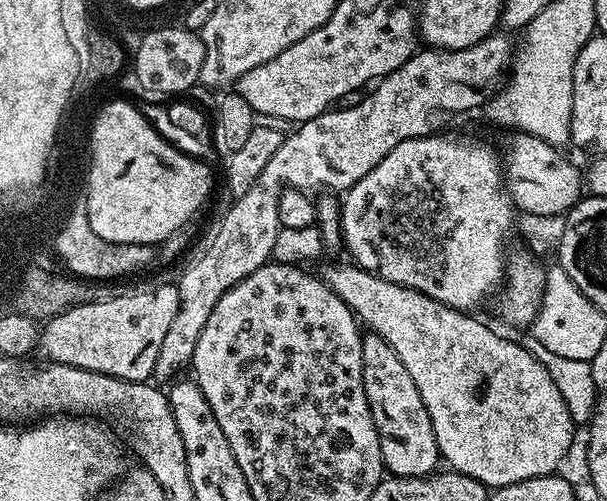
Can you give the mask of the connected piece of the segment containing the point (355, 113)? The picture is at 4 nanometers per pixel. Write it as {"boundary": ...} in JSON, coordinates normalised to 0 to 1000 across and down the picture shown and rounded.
{"boundary":[[[809,72],[784,86],[778,96],[763,100],[718,100],[713,96],[695,96],[680,108],[652,144],[646,144],[636,156],[628,158],[610,180],[606,200],[600,200],[586,216],[567,216],[565,220],[545,216],[534,222],[527,232],[496,246],[489,255],[479,257],[470,269],[466,285],[448,309],[448,319],[437,329],[427,355],[412,373],[402,391],[395,391],[379,411],[372,425],[364,429],[366,445],[353,467],[353,477],[339,491],[339,501],[290,557],[293,589],[297,591],[297,615],[290,623],[290,639],[277,655],[270,671],[270,687],[264,695],[264,711],[257,719],[254,754],[280,754],[287,758],[308,737],[310,727],[320,721],[320,697],[323,679],[329,679],[329,663],[349,631],[349,615],[356,615],[362,591],[376,583],[395,559],[415,551],[422,535],[437,531],[446,521],[455,487],[455,471],[460,463],[458,447],[458,403],[463,399],[468,375],[502,379],[506,383],[529,381],[535,375],[544,383],[568,383],[578,371],[585,371],[652,287],[659,287],[674,275],[707,275],[717,265],[715,259],[735,228],[761,228],[766,220],[781,220],[799,214],[801,206],[820,186],[830,164],[830,150],[837,140],[837,116],[834,106],[840,92],[822,72]]]}

